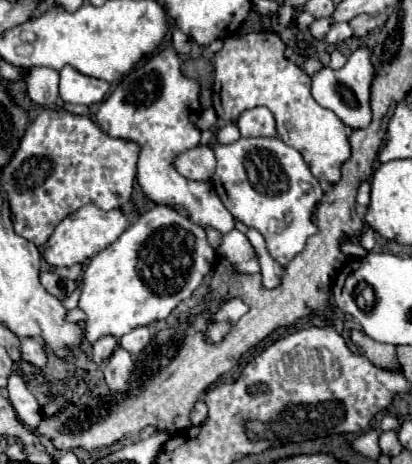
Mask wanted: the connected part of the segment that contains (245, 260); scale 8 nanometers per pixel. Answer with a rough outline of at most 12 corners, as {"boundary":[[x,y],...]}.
{"boundary":[[238,229],[224,235],[218,255],[240,273],[260,271],[254,247]]}

